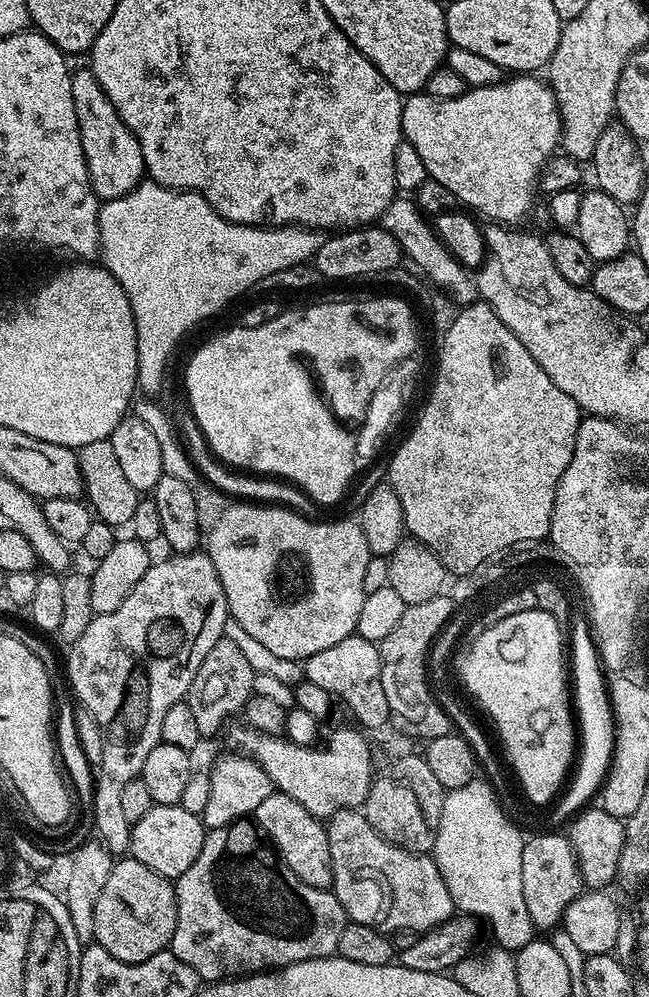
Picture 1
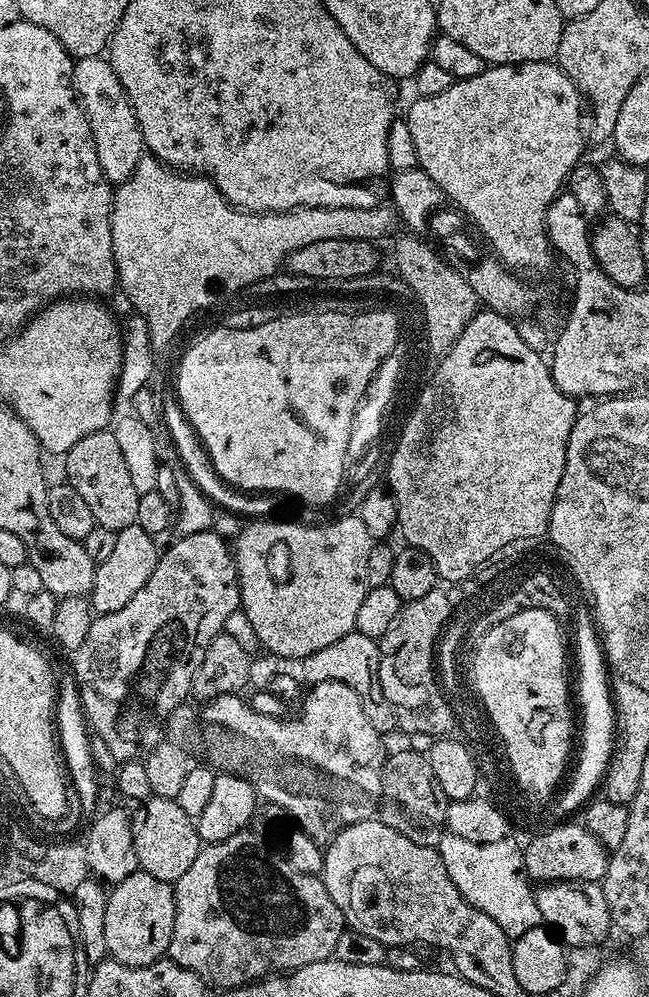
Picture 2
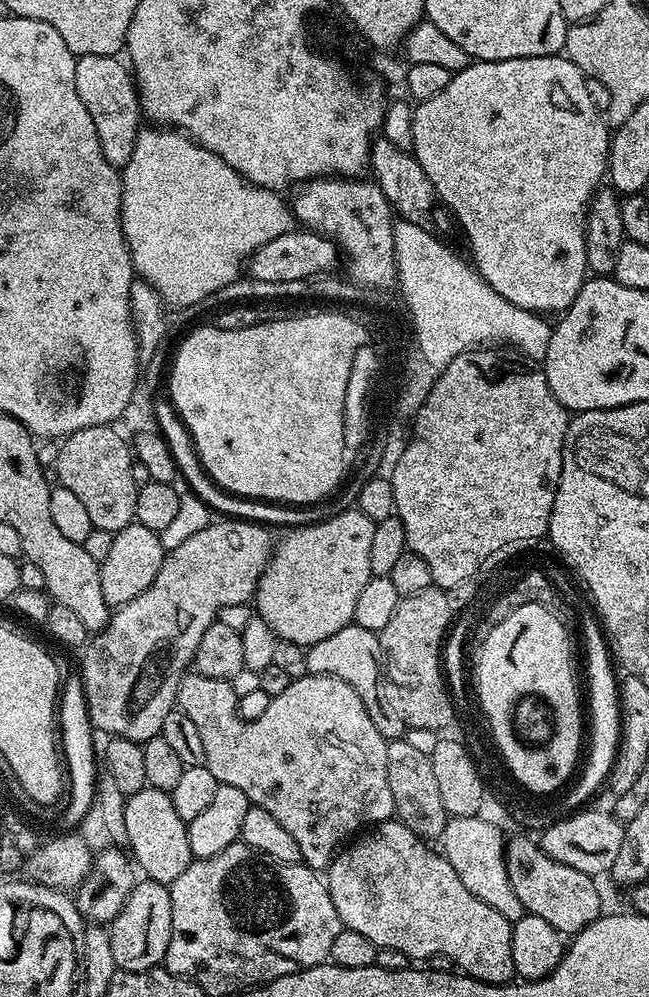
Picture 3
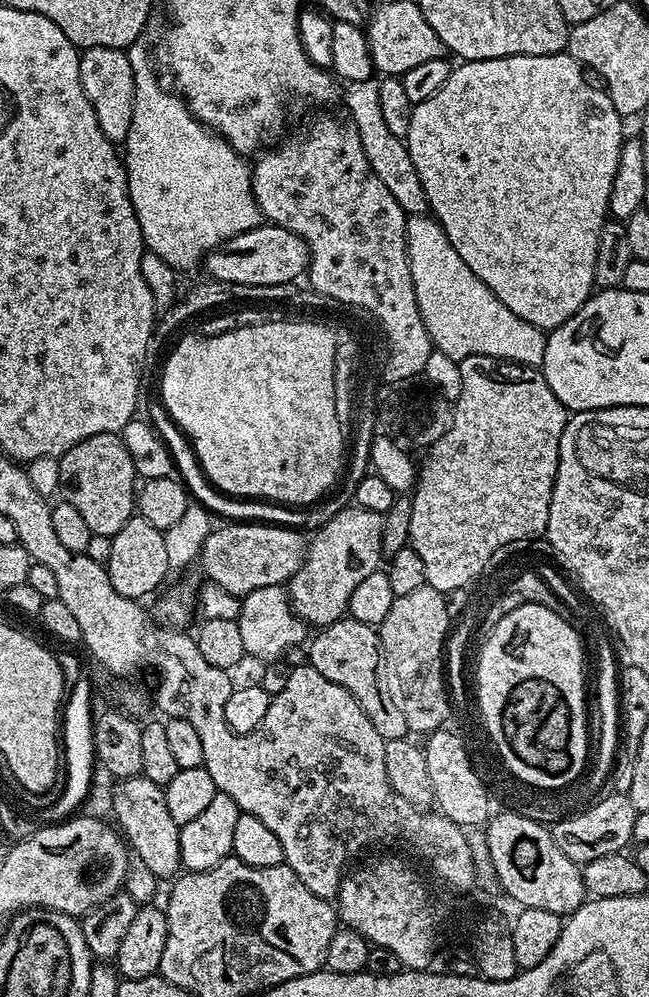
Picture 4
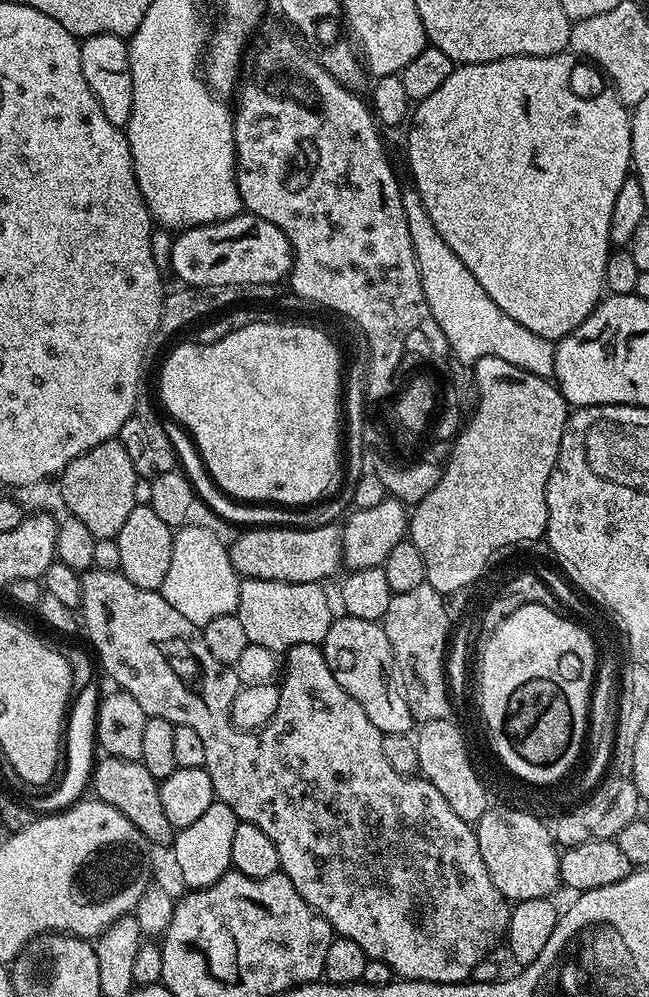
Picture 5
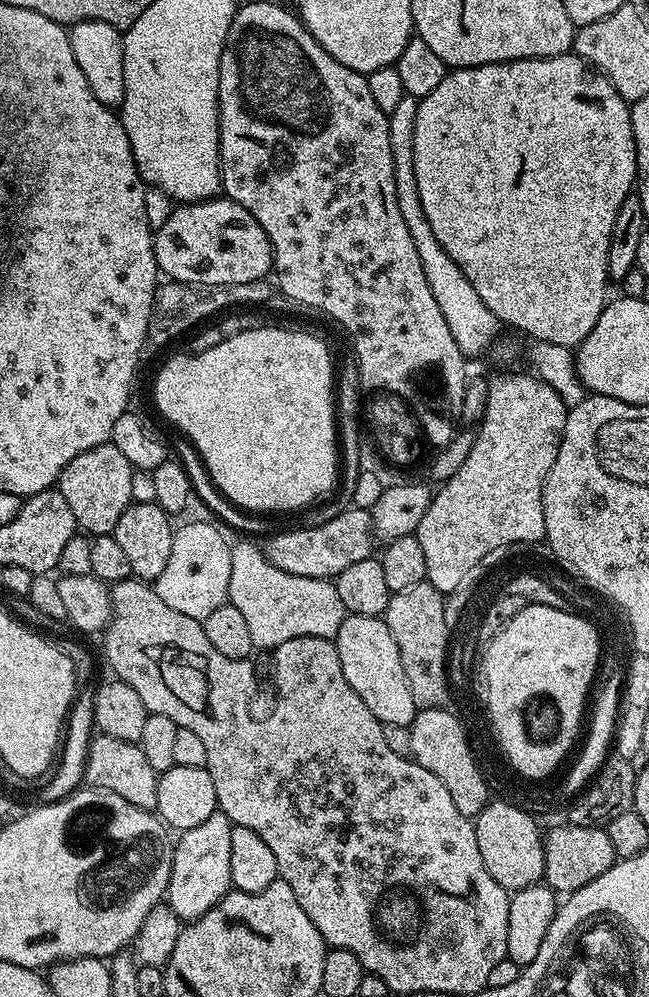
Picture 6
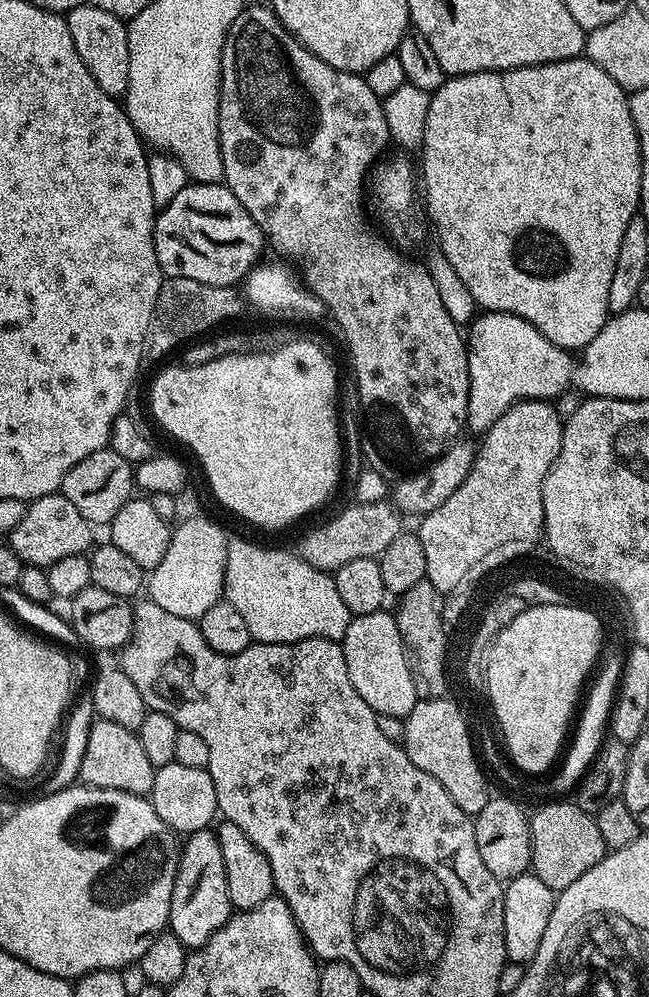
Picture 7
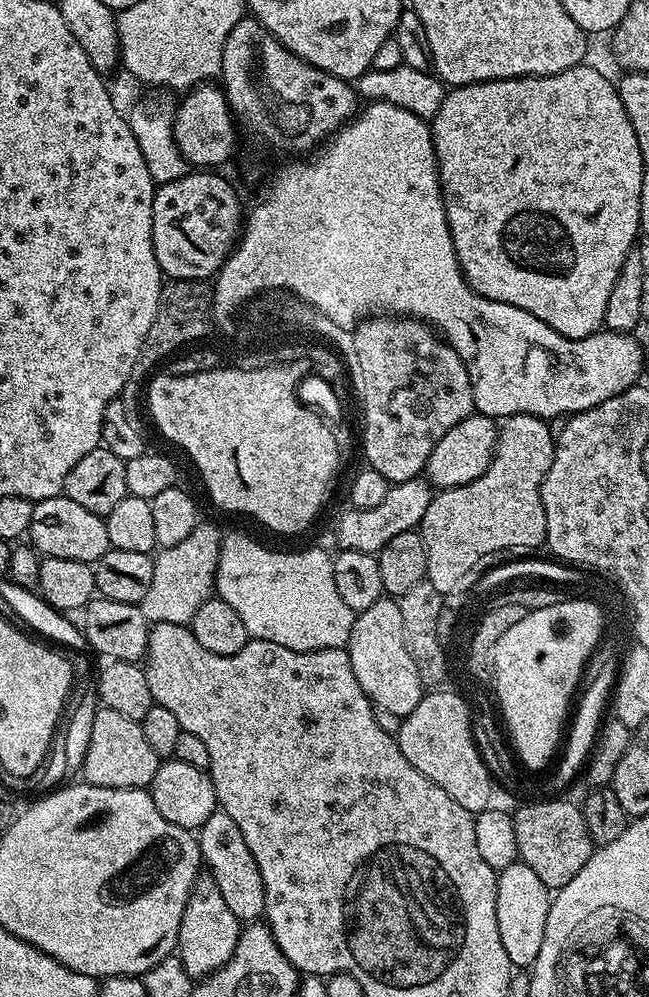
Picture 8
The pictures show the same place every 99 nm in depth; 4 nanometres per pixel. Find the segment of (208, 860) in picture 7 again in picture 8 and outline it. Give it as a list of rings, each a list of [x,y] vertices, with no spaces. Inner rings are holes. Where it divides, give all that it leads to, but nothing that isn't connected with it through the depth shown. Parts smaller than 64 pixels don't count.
[[[200,875],[186,902],[176,943],[176,952],[182,966],[186,966],[186,974],[194,978],[203,978],[226,966],[226,962],[230,962],[238,946],[241,931],[241,920],[234,918],[234,913],[226,907],[226,901],[222,898],[222,893],[218,890],[212,875]]]

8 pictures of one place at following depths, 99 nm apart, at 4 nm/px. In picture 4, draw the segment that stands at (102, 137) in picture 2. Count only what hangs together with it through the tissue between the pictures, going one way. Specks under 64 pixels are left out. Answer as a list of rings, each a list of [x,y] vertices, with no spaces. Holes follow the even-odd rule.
[[[94,46],[80,52],[82,90],[94,106],[94,118],[102,126],[102,134],[111,144],[120,146],[130,134],[130,118],[134,118],[134,70],[127,51],[110,46]]]

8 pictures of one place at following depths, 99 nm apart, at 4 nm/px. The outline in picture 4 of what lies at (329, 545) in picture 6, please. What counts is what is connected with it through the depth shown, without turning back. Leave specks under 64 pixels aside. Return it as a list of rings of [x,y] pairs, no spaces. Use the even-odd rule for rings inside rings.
[[[224,522],[221,528],[220,525],[213,527],[206,538],[198,557],[198,568],[208,575],[207,579],[211,583],[241,598],[249,596],[254,590],[262,590],[262,586],[284,586],[304,561],[306,540],[300,535],[301,533],[291,526],[277,526],[267,522]]]

